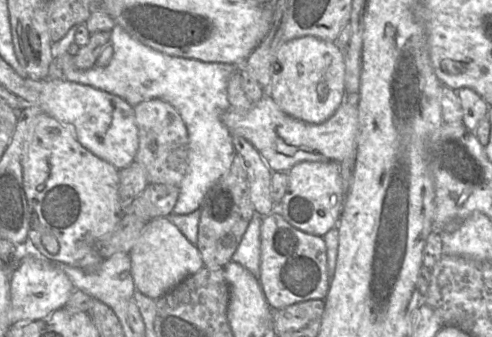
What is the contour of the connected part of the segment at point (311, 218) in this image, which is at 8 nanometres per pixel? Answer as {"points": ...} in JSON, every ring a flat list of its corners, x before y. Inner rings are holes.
{"points":[[304,161,294,165,287,175,287,190,276,210,296,229,323,237,338,225,343,210,344,193,339,163]]}

